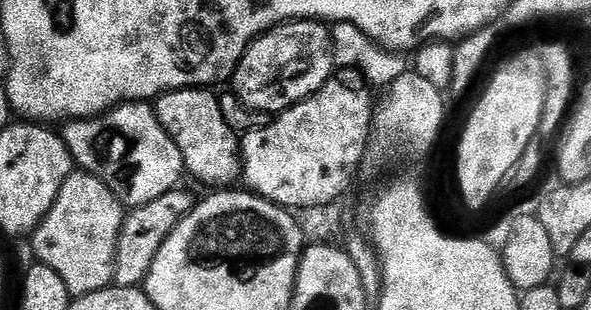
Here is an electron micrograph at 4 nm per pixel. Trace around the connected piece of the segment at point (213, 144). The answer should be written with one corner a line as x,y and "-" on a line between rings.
214,89
171,90
154,99
153,105
165,132
169,132
173,144
177,144
177,152
181,152
181,160
190,177
192,174
197,181
211,186
207,188
231,188
240,181
243,173
241,138
225,124

